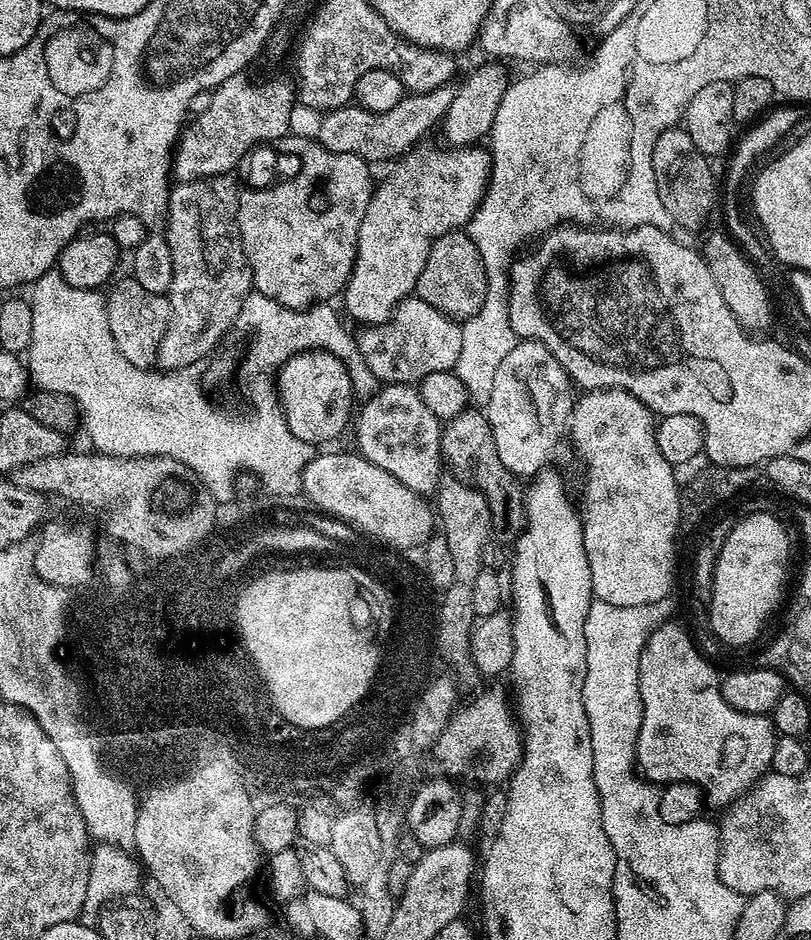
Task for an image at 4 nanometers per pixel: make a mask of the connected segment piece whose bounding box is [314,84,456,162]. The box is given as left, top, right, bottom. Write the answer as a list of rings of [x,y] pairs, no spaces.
[[[452,84],[438,86],[426,94],[413,92],[405,94],[402,102],[394,110],[371,112],[359,106],[333,108],[319,117],[320,129],[314,133],[315,139],[326,150],[338,154],[354,154],[358,158],[375,162],[375,160],[395,161],[409,150],[417,147],[432,127],[444,119],[450,102],[456,97],[456,88]]]

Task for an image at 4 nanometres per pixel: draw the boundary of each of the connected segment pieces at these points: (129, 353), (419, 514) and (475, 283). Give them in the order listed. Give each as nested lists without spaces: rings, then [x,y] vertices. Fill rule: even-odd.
[[[131,278],[119,280],[111,285],[112,293],[107,293],[106,296],[106,321],[109,324],[110,334],[113,335],[118,350],[131,366],[151,369],[156,364],[156,355],[162,338],[172,323],[172,307],[167,296],[150,294],[150,290],[138,286],[136,280]]]
[[[355,451],[322,452],[305,466],[303,474],[302,492],[314,507],[348,524],[357,524],[361,533],[380,534],[381,541],[392,548],[419,549],[425,543],[424,528],[433,527],[434,508],[421,493],[402,486],[394,474],[386,474],[382,466],[374,466]]]
[[[457,230],[439,237],[430,246],[429,257],[418,275],[414,292],[422,302],[430,302],[434,310],[446,314],[451,320],[463,322],[482,310],[487,289],[488,271],[482,266],[482,258],[474,242],[467,231]]]

